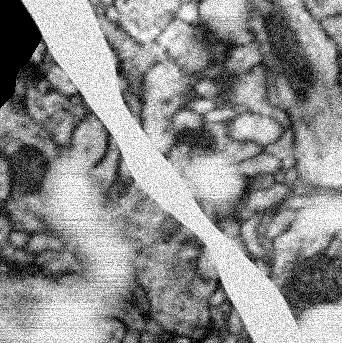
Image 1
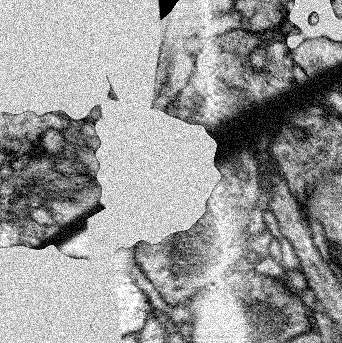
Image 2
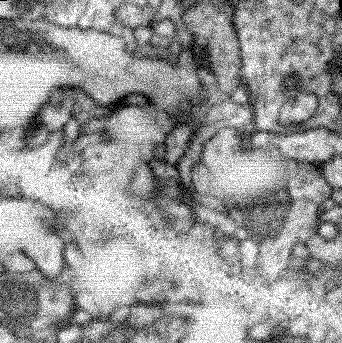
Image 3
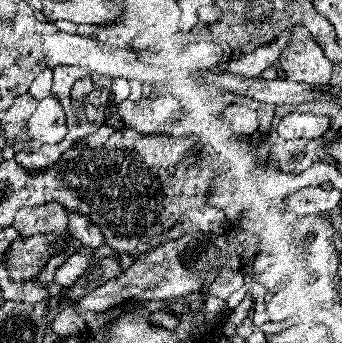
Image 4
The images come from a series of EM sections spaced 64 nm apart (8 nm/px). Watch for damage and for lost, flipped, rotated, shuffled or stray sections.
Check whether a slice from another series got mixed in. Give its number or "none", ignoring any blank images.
none

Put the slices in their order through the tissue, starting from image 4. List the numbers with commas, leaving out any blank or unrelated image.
4, 2, 3, 1

